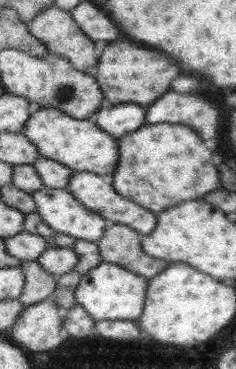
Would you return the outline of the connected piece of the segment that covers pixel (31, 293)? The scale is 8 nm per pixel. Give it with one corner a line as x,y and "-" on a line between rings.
22,260
20,268
25,276
25,287
18,300
25,308
51,298
57,289
55,275
49,274
37,260

